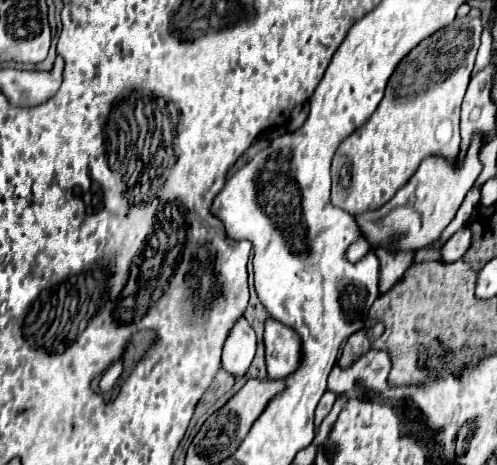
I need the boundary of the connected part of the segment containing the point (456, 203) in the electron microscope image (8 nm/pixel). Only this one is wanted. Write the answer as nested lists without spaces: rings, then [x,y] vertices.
[[[475,136],[461,168],[455,168],[453,162],[447,162],[443,158],[425,158],[413,178],[403,188],[399,188],[397,194],[385,206],[357,216],[355,220],[369,244],[385,248],[389,252],[413,252],[435,242],[445,230],[445,226],[455,218],[465,194],[471,190],[473,182],[481,172],[479,148],[481,140]]]

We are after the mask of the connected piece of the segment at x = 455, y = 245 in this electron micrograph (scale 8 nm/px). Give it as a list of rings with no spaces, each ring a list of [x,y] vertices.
[[[461,228],[459,232],[455,232],[443,246],[441,246],[441,258],[445,262],[453,262],[457,258],[461,258],[465,254],[465,250],[469,248],[471,242],[471,232],[469,228]]]

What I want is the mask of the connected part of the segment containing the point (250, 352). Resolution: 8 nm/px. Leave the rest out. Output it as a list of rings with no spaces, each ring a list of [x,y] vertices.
[[[237,318],[237,324],[231,328],[223,344],[223,368],[235,376],[243,376],[255,356],[255,332],[245,320]]]

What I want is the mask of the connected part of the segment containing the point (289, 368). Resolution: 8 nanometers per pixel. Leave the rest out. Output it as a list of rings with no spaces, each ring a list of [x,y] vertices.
[[[267,318],[263,340],[265,340],[265,360],[269,378],[285,379],[285,376],[289,376],[297,368],[301,358],[299,336],[281,322]]]

